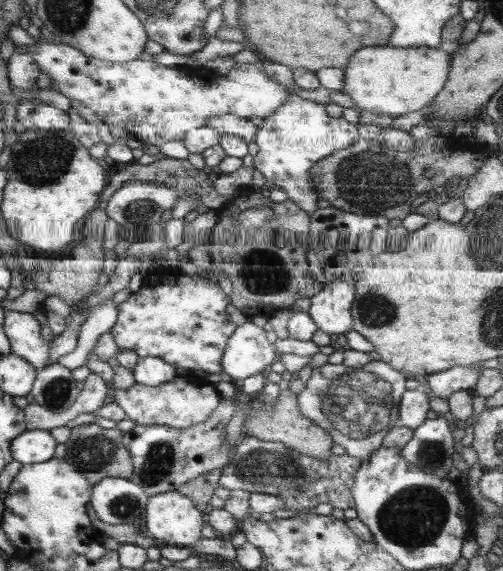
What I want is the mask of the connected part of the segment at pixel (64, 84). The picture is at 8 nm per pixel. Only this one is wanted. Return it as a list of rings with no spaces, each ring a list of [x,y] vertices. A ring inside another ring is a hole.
[[[43,36],[34,37],[38,46],[24,45],[24,53],[28,53],[32,63],[38,67],[38,71],[51,78],[49,87],[62,95],[80,102],[87,109],[92,110],[99,121],[109,126],[118,126],[126,130],[129,136],[139,142],[158,147],[163,143],[182,140],[188,131],[196,127],[206,126],[208,117],[218,115],[236,115],[240,119],[248,120],[250,117],[270,117],[274,110],[286,103],[288,94],[282,86],[272,82],[257,65],[236,64],[227,74],[212,79],[212,87],[208,81],[190,77],[186,73],[180,73],[178,69],[162,67],[154,61],[130,61],[128,63],[110,63],[90,58],[84,53],[77,51],[77,48],[70,47],[65,43],[57,41],[50,42]]]

